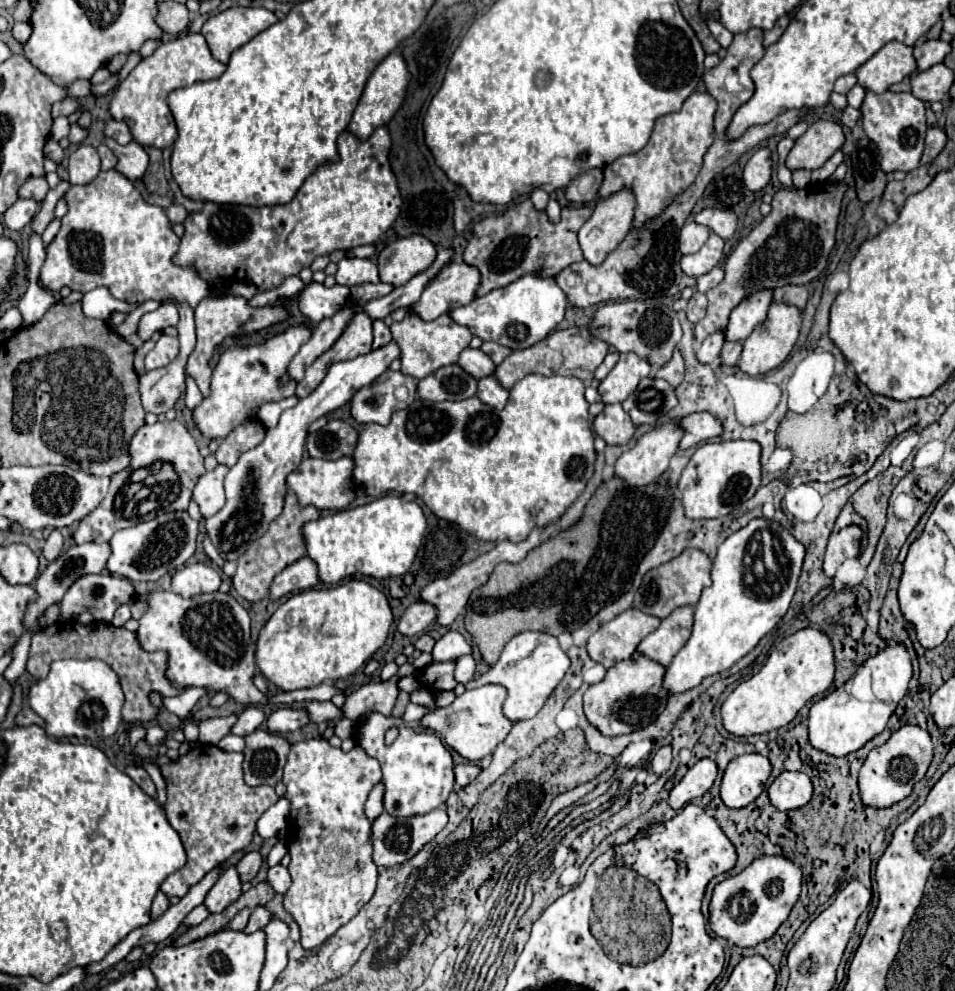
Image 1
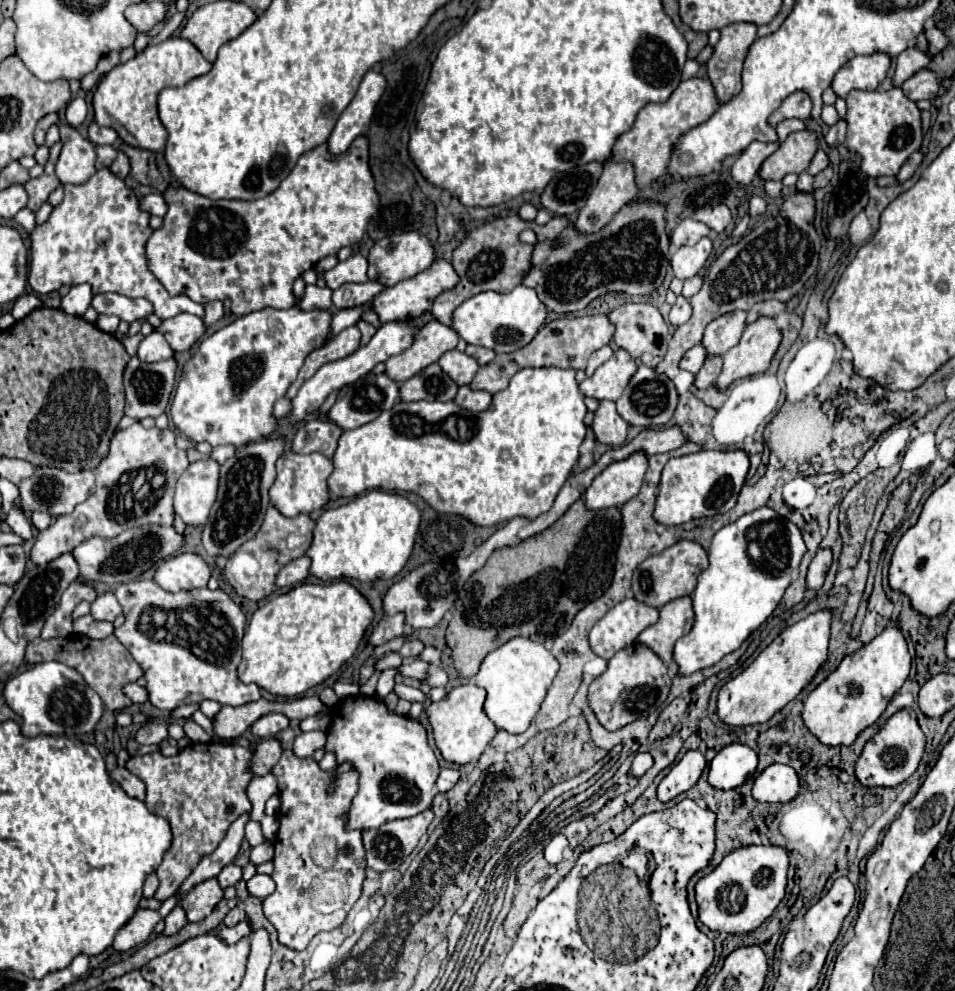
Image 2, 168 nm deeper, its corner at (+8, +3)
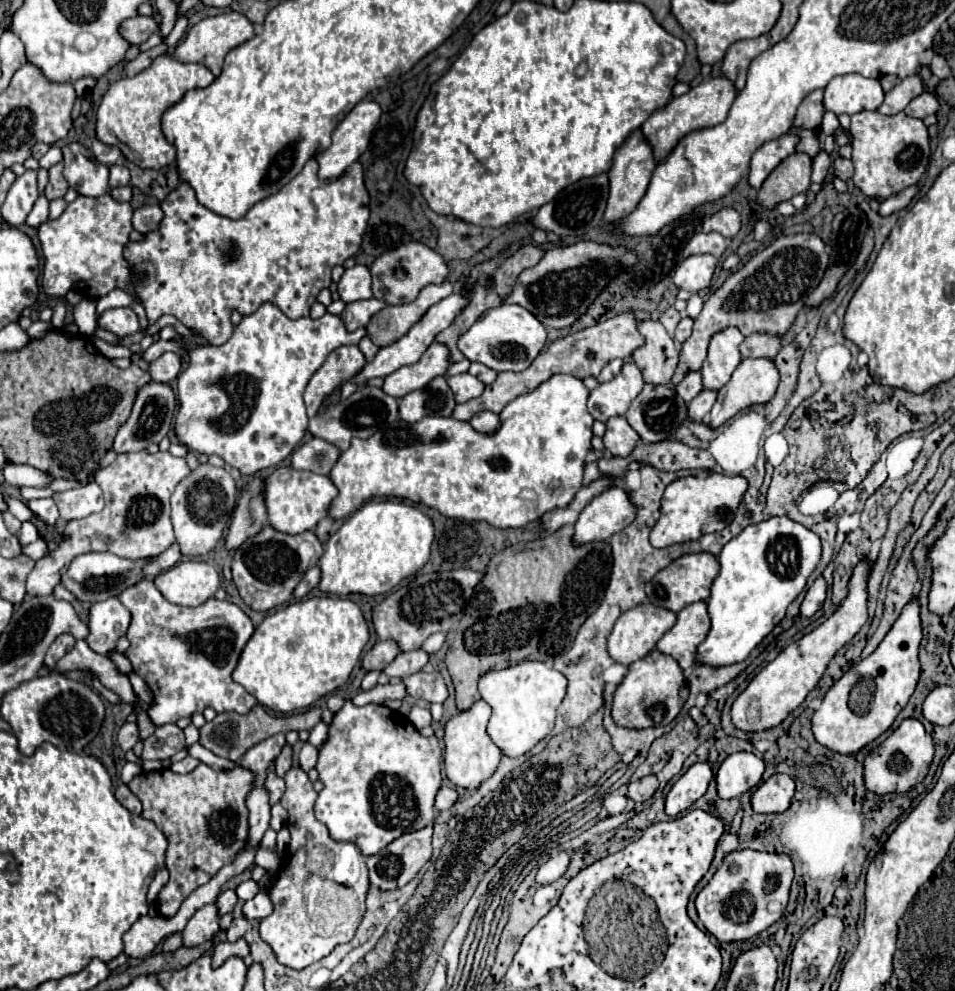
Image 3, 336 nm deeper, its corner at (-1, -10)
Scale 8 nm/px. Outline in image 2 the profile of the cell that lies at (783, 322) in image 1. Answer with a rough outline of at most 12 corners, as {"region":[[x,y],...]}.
{"region":[[774,318],[748,324],[724,354],[716,386],[766,372],[782,332]]}

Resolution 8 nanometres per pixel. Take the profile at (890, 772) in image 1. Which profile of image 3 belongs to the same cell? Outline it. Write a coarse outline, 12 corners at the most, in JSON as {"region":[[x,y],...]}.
{"region":[[905,719],[865,757],[865,787],[877,795],[921,783],[933,739]]}

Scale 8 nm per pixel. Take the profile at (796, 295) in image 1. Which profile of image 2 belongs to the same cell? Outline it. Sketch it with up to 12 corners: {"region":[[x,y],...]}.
{"region":[[758,302],[748,310],[748,324],[760,316],[778,316],[786,302]]}

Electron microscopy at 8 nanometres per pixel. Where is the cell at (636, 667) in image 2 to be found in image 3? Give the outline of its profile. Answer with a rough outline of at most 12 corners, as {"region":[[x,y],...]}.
{"region":[[653,649],[629,665],[611,715],[629,729],[669,725],[689,687]]}

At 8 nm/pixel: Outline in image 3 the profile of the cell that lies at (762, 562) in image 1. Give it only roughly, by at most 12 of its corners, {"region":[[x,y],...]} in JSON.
{"region":[[789,517],[721,551],[699,661],[745,661],[821,559]]}

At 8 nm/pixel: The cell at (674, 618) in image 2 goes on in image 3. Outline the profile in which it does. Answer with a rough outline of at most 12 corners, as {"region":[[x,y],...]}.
{"region":[[707,603],[677,613],[657,643],[681,669],[697,661],[711,629]]}

